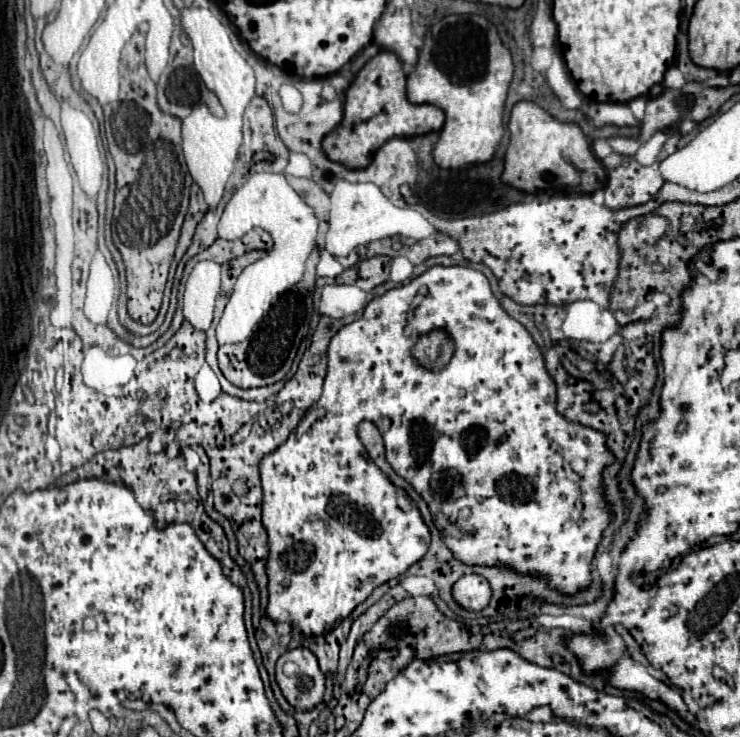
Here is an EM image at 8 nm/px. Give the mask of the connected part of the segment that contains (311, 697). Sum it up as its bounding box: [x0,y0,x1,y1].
[276,648,324,710]

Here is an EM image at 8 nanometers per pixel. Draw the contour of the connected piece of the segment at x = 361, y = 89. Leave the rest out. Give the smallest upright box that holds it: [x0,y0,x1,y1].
[322,50,444,168]

